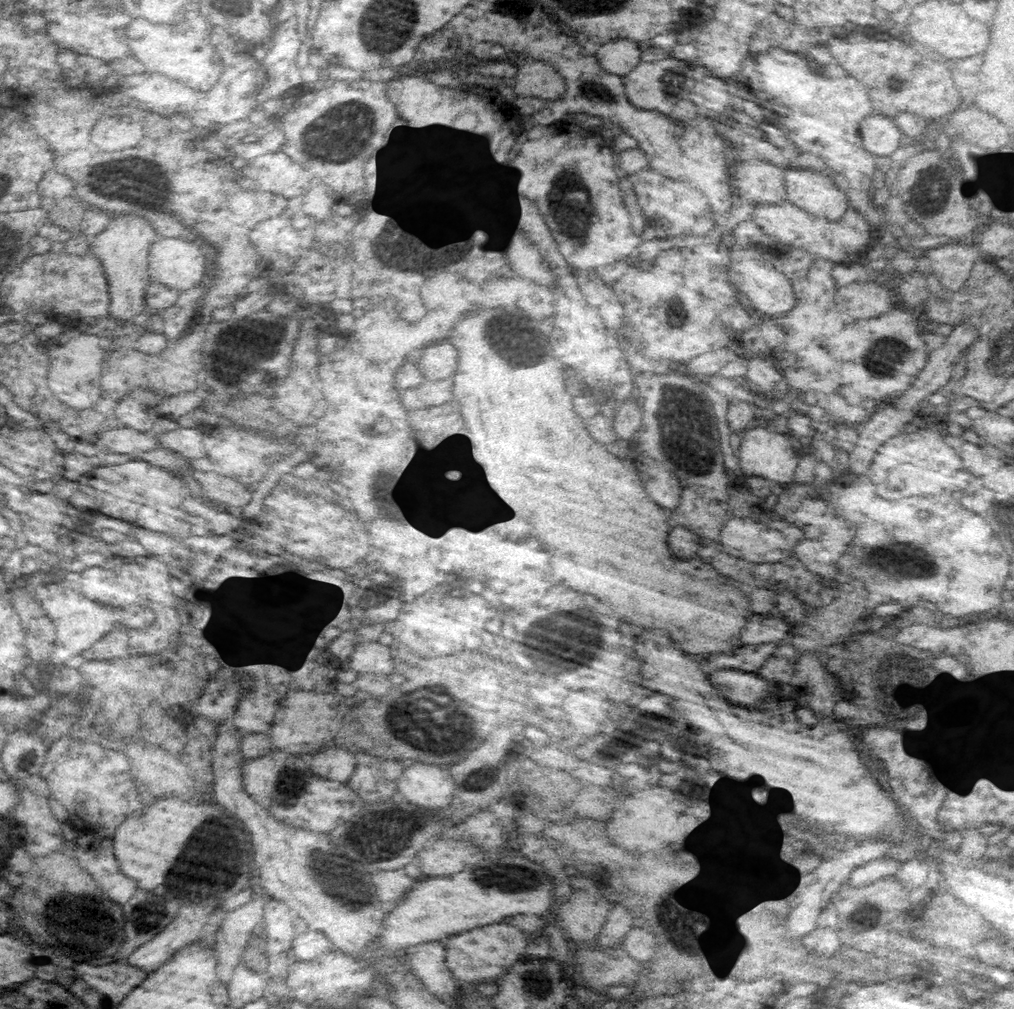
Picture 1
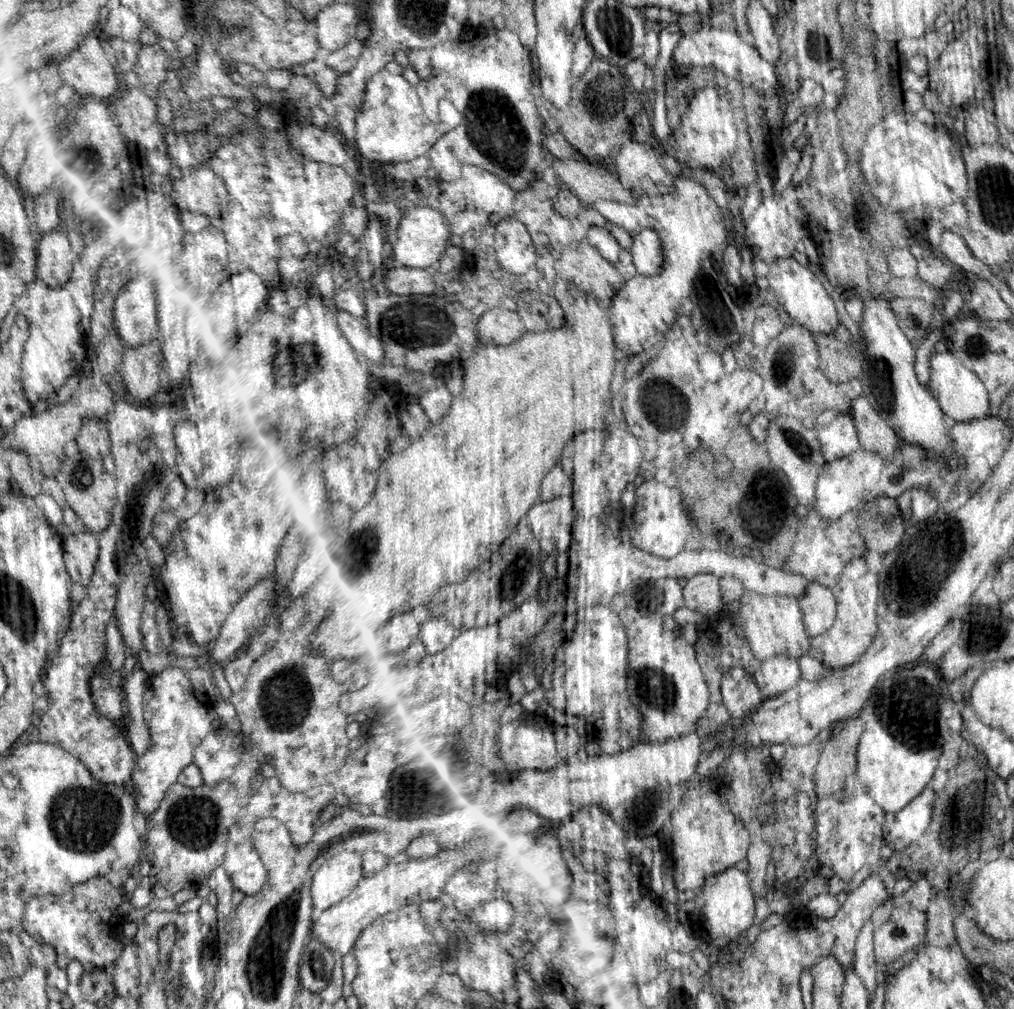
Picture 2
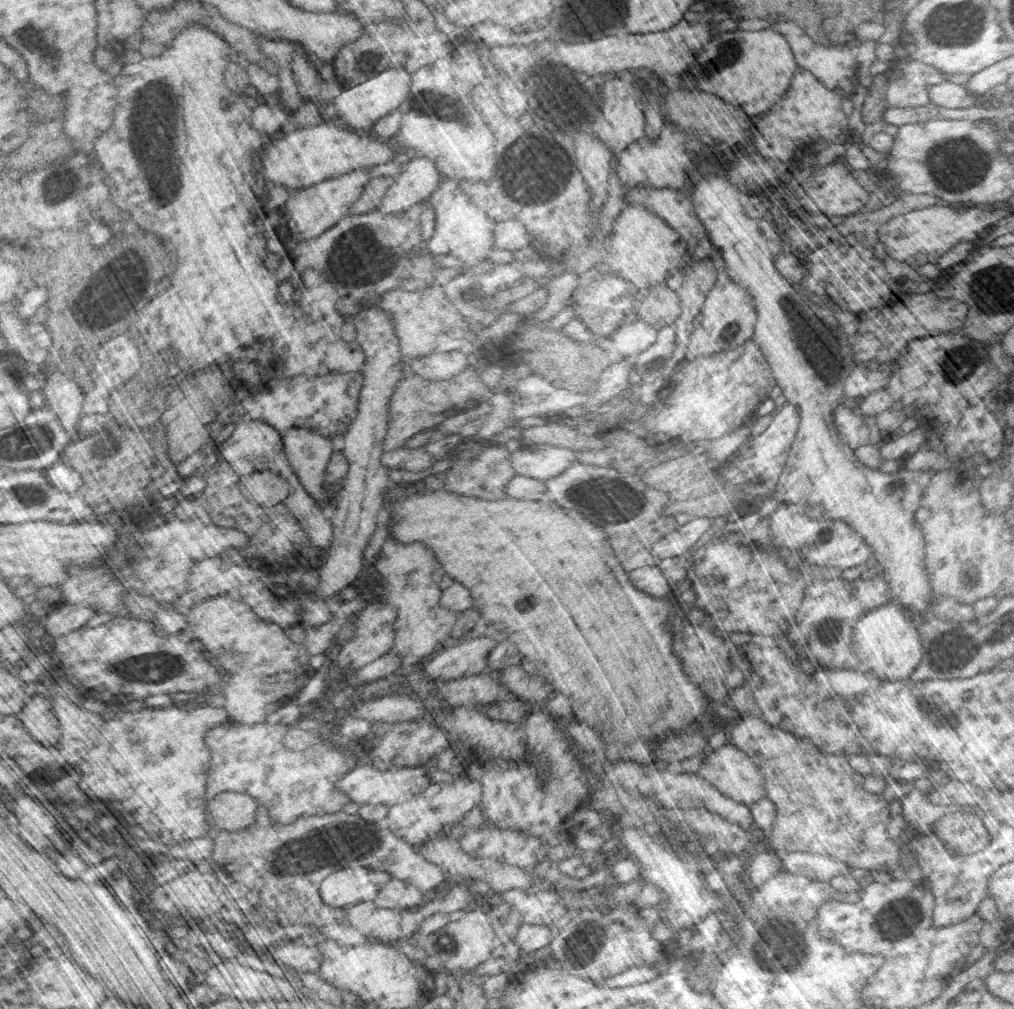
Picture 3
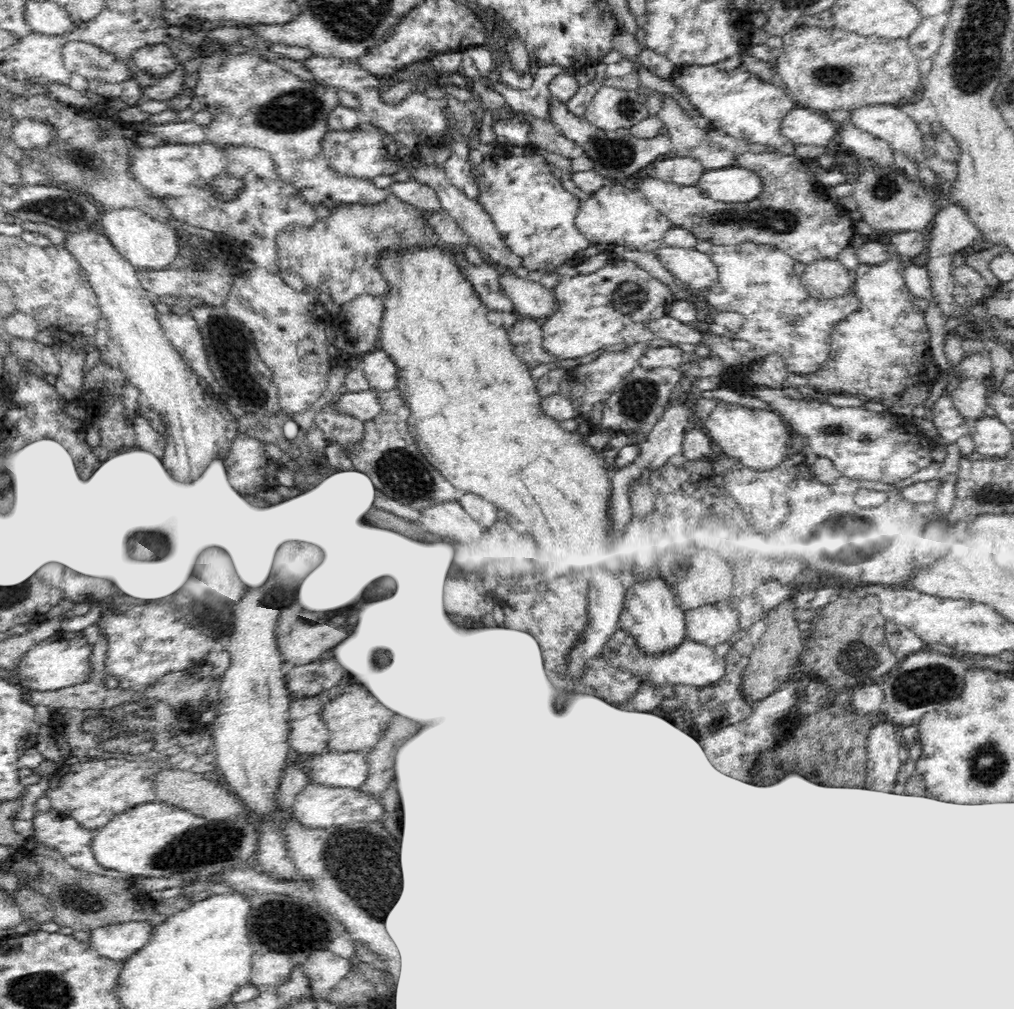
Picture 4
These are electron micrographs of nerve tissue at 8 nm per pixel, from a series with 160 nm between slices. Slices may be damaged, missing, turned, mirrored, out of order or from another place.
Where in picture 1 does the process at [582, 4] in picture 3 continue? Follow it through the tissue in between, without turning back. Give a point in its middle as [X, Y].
[243, 987]

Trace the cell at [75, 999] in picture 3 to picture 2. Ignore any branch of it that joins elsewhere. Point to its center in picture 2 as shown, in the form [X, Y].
[4, 1]

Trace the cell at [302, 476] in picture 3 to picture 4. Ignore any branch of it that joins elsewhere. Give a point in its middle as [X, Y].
[651, 616]

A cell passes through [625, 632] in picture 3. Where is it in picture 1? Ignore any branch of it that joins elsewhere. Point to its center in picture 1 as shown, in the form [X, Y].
[606, 538]

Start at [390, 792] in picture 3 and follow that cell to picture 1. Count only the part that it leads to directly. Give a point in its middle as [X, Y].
[771, 292]

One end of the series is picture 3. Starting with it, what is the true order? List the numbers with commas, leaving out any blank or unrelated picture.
3, 4, 2, 1

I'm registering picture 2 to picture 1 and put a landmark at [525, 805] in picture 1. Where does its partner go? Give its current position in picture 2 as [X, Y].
[817, 398]

